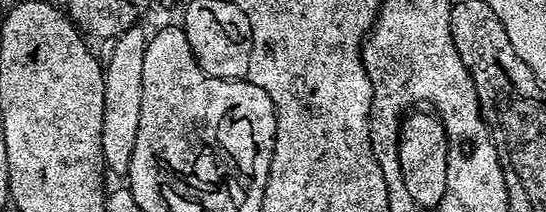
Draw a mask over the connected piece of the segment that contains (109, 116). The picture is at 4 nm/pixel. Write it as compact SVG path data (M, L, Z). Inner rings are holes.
M137 24L122 32L111 43L108 62L103 63L104 99L102 100L102 136L100 147L105 167L120 176L127 175L134 140L138 132L138 116L142 110L142 56L146 45L143 25Z

